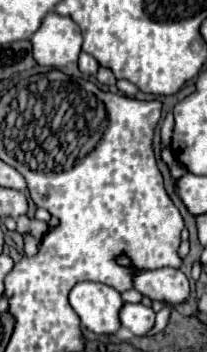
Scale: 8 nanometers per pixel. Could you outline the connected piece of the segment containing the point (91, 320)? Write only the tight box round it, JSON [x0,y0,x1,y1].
[69,282,123,334]

